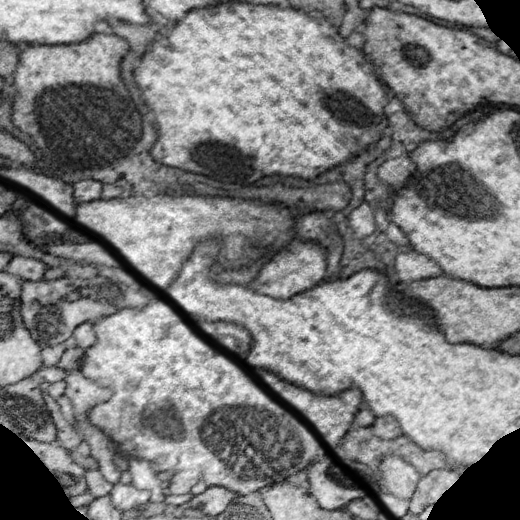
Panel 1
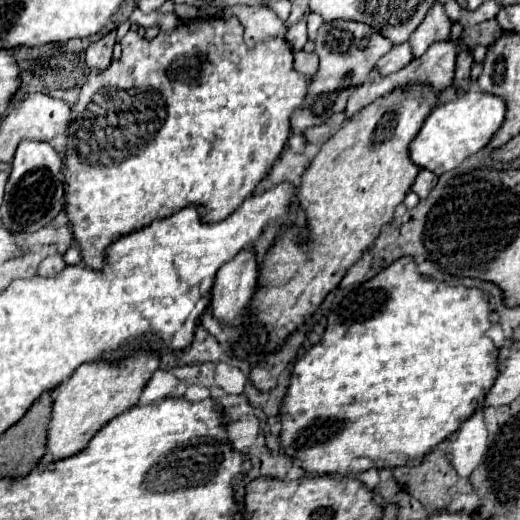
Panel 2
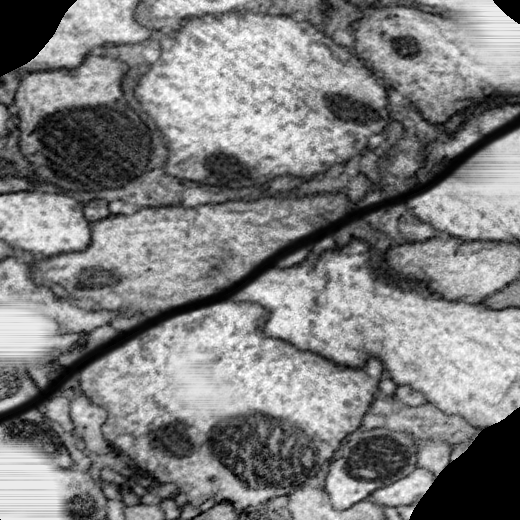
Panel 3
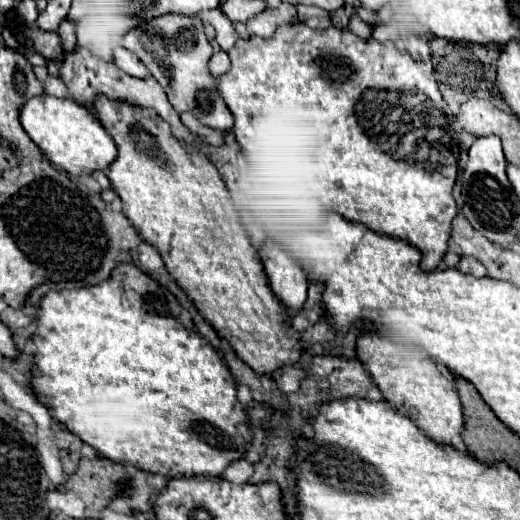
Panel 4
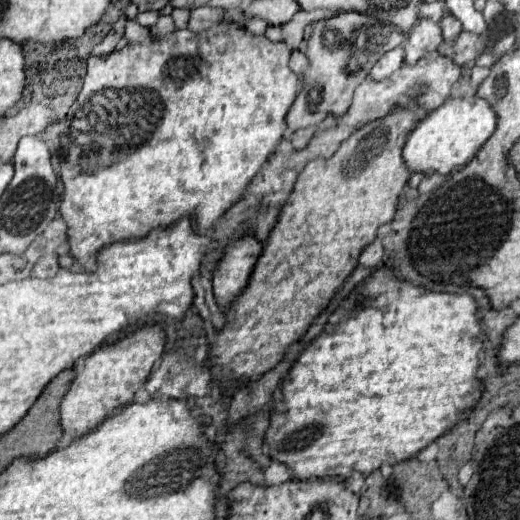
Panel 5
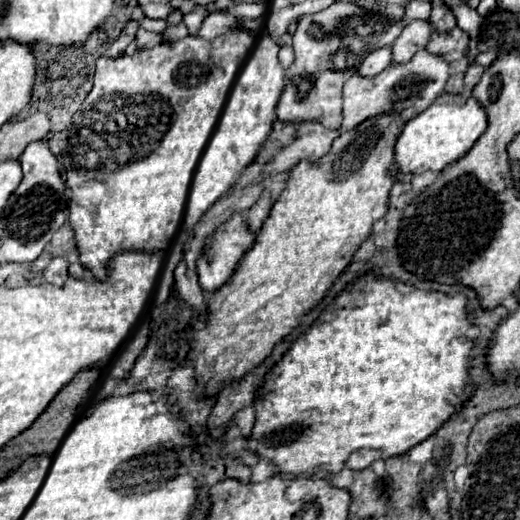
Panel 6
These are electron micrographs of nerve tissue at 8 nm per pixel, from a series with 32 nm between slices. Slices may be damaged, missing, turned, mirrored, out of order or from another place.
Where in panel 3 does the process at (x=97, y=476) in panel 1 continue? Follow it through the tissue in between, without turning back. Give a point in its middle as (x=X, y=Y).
(x=114, y=511)

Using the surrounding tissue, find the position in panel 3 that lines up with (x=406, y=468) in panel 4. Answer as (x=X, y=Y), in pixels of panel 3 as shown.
(x=504, y=206)

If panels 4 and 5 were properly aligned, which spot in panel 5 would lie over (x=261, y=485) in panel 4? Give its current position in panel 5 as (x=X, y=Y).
(x=258, y=485)

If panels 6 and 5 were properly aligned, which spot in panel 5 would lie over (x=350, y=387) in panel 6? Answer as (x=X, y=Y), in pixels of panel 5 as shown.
(x=358, y=391)

